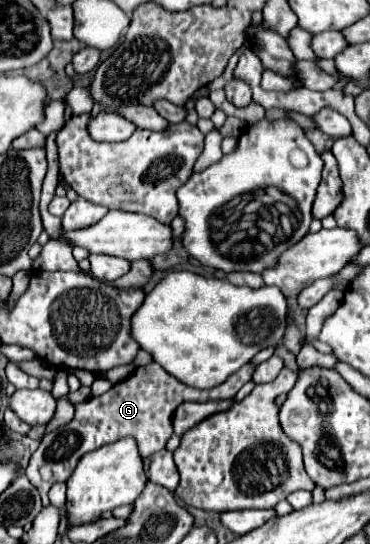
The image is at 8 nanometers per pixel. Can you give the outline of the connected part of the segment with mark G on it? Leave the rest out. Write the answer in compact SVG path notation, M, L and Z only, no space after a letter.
M149 363L143 367L137 367L127 379L115 383L107 393L101 397L89 397L83 403L75 405L75 417L69 425L47 433L41 439L39 449L33 453L29 467L25 469L25 475L29 481L39 489L43 505L49 505L47 491L51 489L53 483L57 481L67 481L79 463L79 459L89 453L99 449L101 445L113 443L123 437L135 437L139 445L141 457L149 457L157 451L161 451L169 437L173 435L173 413L175 409L185 403L185 401L211 401L211 399L231 399L235 393L251 381L251 375L255 371L255 365L245 365L245 369L239 369L233 373L223 385L217 385L217 389L191 389L177 381L173 375L169 375L161 365Z

